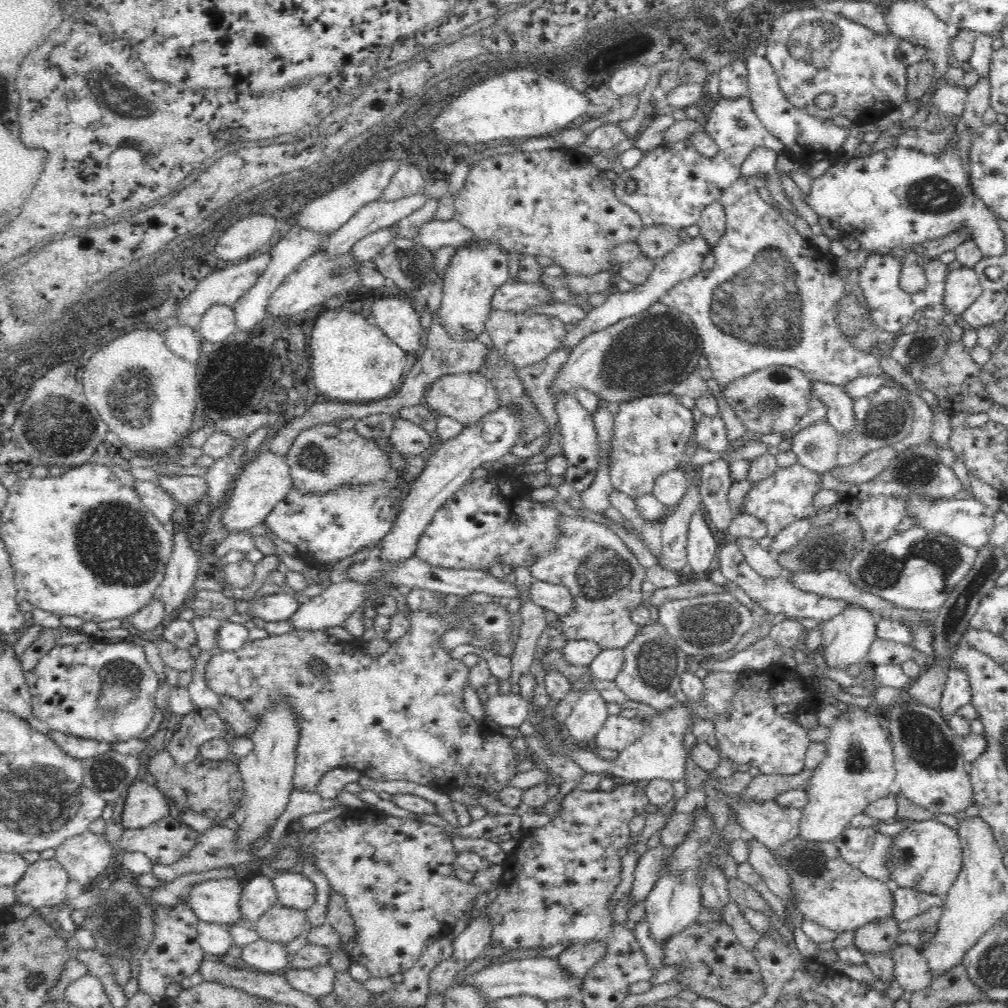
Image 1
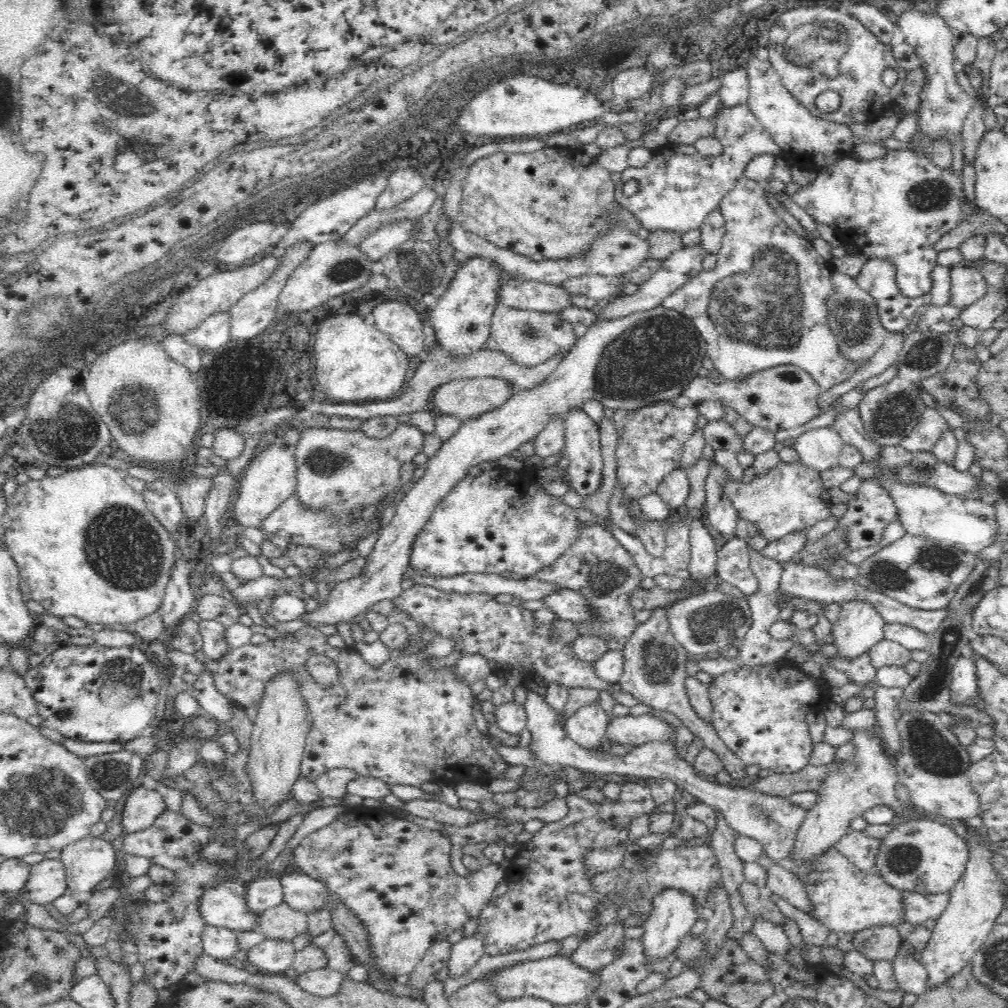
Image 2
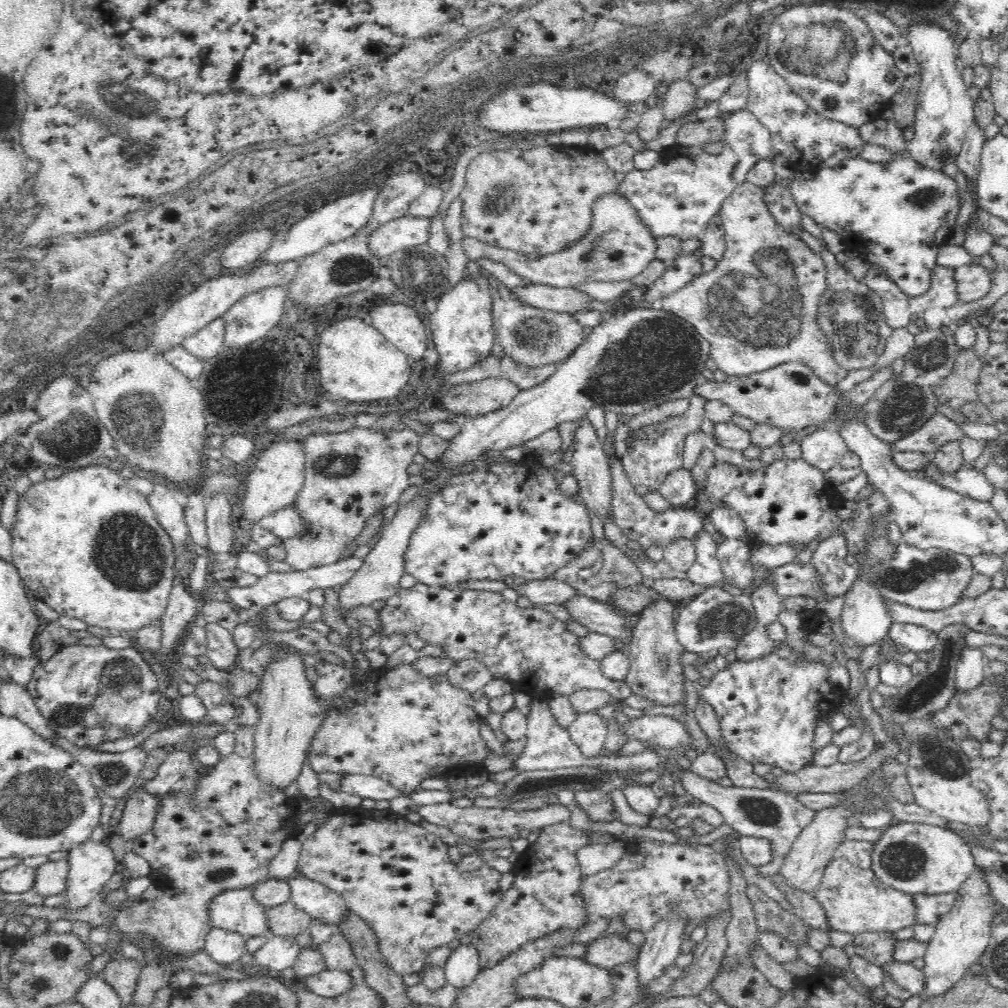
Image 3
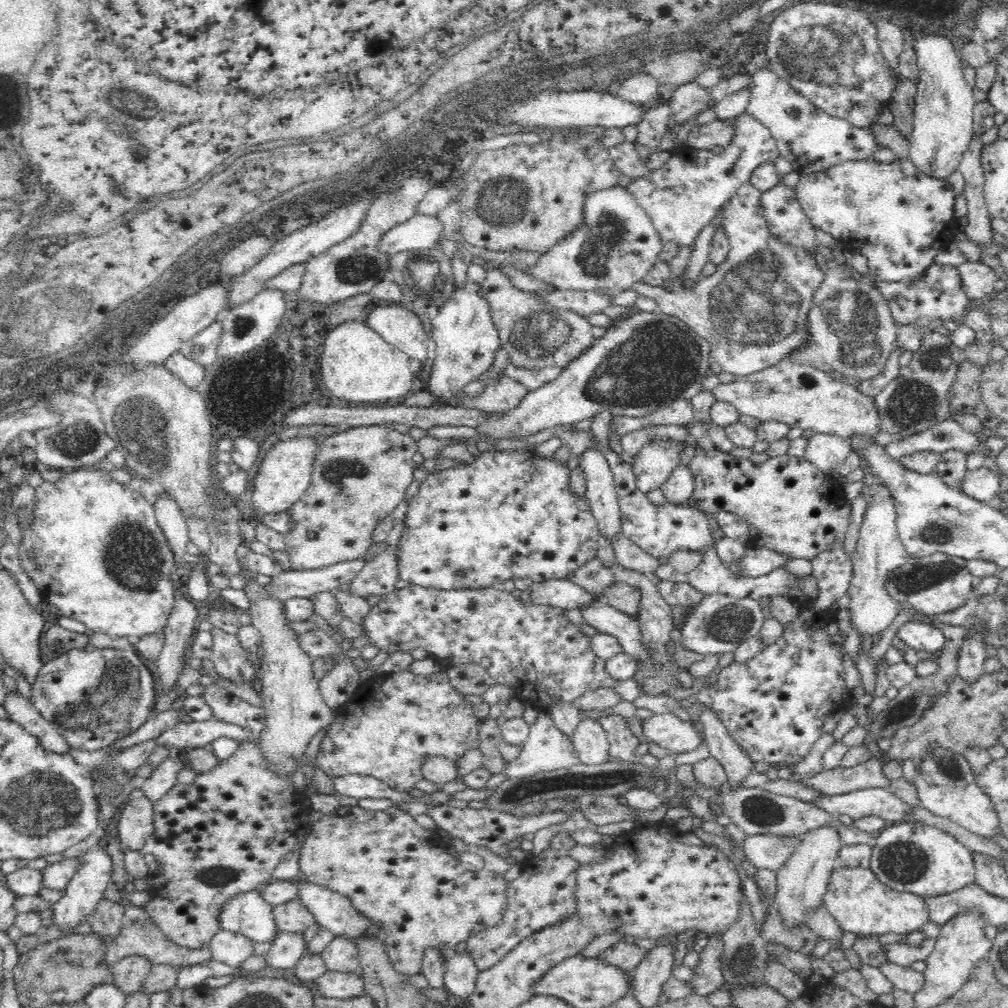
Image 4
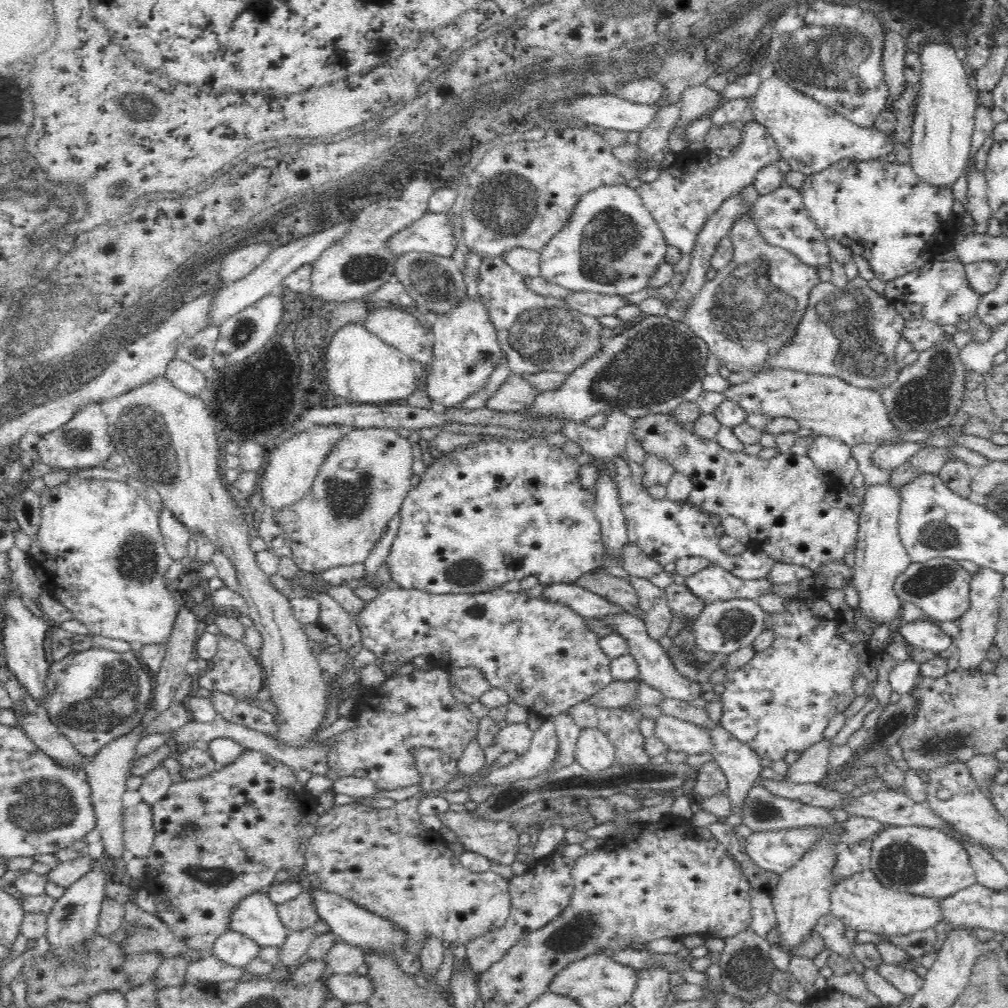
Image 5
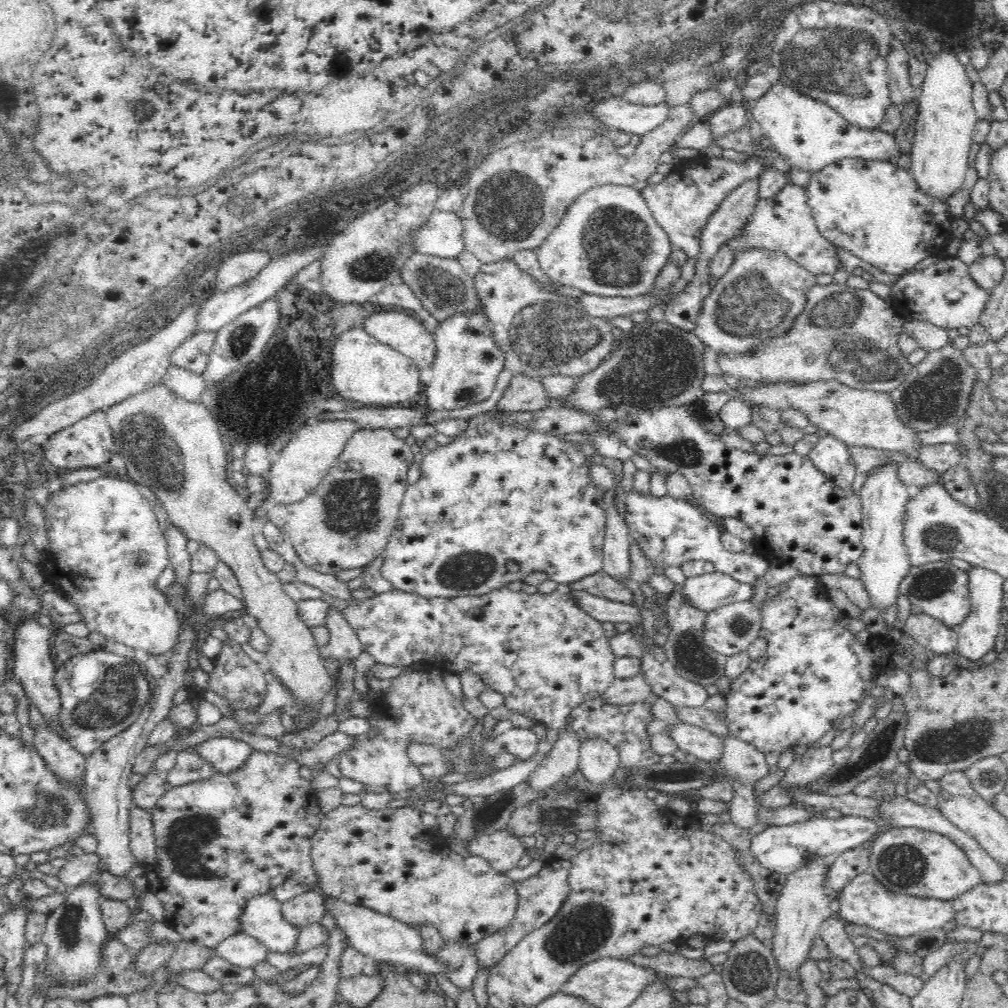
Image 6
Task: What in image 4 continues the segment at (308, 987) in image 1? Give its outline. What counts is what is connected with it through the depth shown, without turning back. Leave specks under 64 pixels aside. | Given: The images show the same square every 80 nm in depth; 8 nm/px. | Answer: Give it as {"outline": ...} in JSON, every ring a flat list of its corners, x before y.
{"outline":[[326,971,311,984,318,995,330,999,358,998,365,992,363,977,354,972]]}

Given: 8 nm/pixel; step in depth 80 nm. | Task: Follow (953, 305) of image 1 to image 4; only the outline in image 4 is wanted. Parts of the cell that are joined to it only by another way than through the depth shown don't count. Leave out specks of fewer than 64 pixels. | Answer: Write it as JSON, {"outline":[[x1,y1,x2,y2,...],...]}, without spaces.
{"outline":[[964,262,959,267,962,278,962,289,972,300,984,298,987,294,992,294,998,287,999,277,996,272,980,262]]}

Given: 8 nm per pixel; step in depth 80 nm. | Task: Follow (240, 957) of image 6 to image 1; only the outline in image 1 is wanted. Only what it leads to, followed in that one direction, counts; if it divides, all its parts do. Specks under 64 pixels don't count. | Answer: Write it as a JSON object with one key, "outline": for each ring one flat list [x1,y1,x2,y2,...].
{"outline":[[199,920,196,929,198,929,198,942,204,953,218,957,227,955,233,944,230,927,227,924]]}

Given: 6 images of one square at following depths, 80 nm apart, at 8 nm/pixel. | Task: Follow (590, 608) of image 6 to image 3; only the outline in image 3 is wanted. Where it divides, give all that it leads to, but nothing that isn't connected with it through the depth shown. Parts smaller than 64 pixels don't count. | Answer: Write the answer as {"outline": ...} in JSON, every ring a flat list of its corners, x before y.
{"outline":[[554,577,526,581,520,586,513,584,511,588,517,590,518,596,526,596,535,605,556,604,556,606,562,606,570,598,579,595,574,587,564,581,554,579]]}

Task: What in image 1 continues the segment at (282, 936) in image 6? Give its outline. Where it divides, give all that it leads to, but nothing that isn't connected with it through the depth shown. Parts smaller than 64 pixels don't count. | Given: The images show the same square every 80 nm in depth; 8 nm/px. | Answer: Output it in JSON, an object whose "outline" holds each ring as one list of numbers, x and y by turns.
{"outline":[[241,877,210,879,195,884,191,890,187,892,188,906,192,907,194,914,199,920,206,922,216,922,218,924,238,924,242,920,240,913,240,892,244,881]]}

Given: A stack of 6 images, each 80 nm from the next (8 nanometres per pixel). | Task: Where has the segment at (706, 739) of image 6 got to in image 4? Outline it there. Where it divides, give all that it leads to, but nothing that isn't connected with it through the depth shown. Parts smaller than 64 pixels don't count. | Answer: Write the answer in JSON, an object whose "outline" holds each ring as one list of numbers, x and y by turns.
{"outline":[[673,713,655,714,642,722,644,736,670,754,696,750,703,743,700,728]]}

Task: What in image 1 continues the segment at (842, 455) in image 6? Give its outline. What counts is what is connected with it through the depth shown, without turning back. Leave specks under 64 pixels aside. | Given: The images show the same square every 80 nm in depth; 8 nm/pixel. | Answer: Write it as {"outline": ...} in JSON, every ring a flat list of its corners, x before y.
{"outline":[[825,419,798,431,787,445,796,453,798,464,823,474,838,466,840,440,839,432]]}

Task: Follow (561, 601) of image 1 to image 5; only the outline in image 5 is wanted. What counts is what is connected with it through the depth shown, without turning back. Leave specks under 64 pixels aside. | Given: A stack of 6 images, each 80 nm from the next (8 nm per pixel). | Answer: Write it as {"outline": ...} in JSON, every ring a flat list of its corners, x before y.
{"outline":[[626,612,624,614,614,614,614,616,611,616,611,614,610,616,602,616,600,619,608,624,608,626,614,628,615,632,620,633,628,641,630,654,636,659,639,667,640,681,660,691,668,699,692,702,692,700,703,698,705,693,701,690,701,684,696,683,694,680,681,677,675,670,673,662,670,661,664,648,646,632,646,623,644,623,644,620,642,621,636,615]]}

